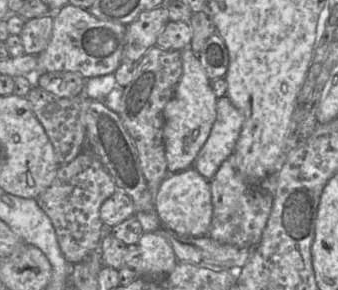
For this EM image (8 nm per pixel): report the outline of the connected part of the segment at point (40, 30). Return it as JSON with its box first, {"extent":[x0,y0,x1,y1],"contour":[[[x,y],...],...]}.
{"extent":[19,16,52,56],"contour":[[[43,16],[26,20],[19,34],[25,54],[37,56],[44,51],[51,40],[52,30],[52,16]]]}

